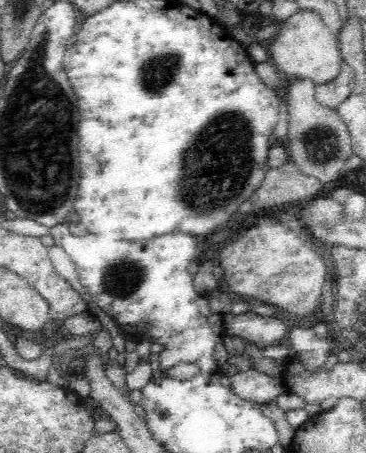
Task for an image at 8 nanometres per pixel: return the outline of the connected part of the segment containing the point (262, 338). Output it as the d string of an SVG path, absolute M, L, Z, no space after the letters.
M254 313L244 315L222 315L218 319L224 325L224 337L236 335L246 343L254 343L256 347L274 347L284 345L284 337L290 335L290 327L286 327L284 319L276 317L260 317Z

